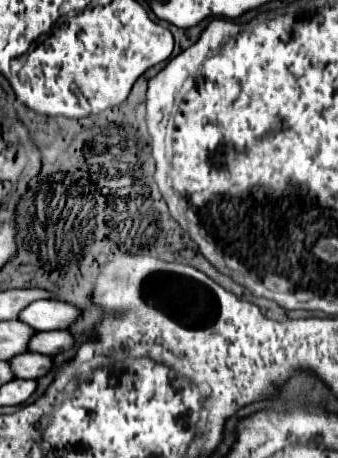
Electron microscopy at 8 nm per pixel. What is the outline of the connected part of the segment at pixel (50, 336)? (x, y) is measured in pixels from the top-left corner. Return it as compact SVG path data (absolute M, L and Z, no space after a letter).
M69 330L37 332L29 342L29 350L39 352L39 354L47 354L47 356L55 356L59 352L71 350L73 344L75 344L75 338Z

